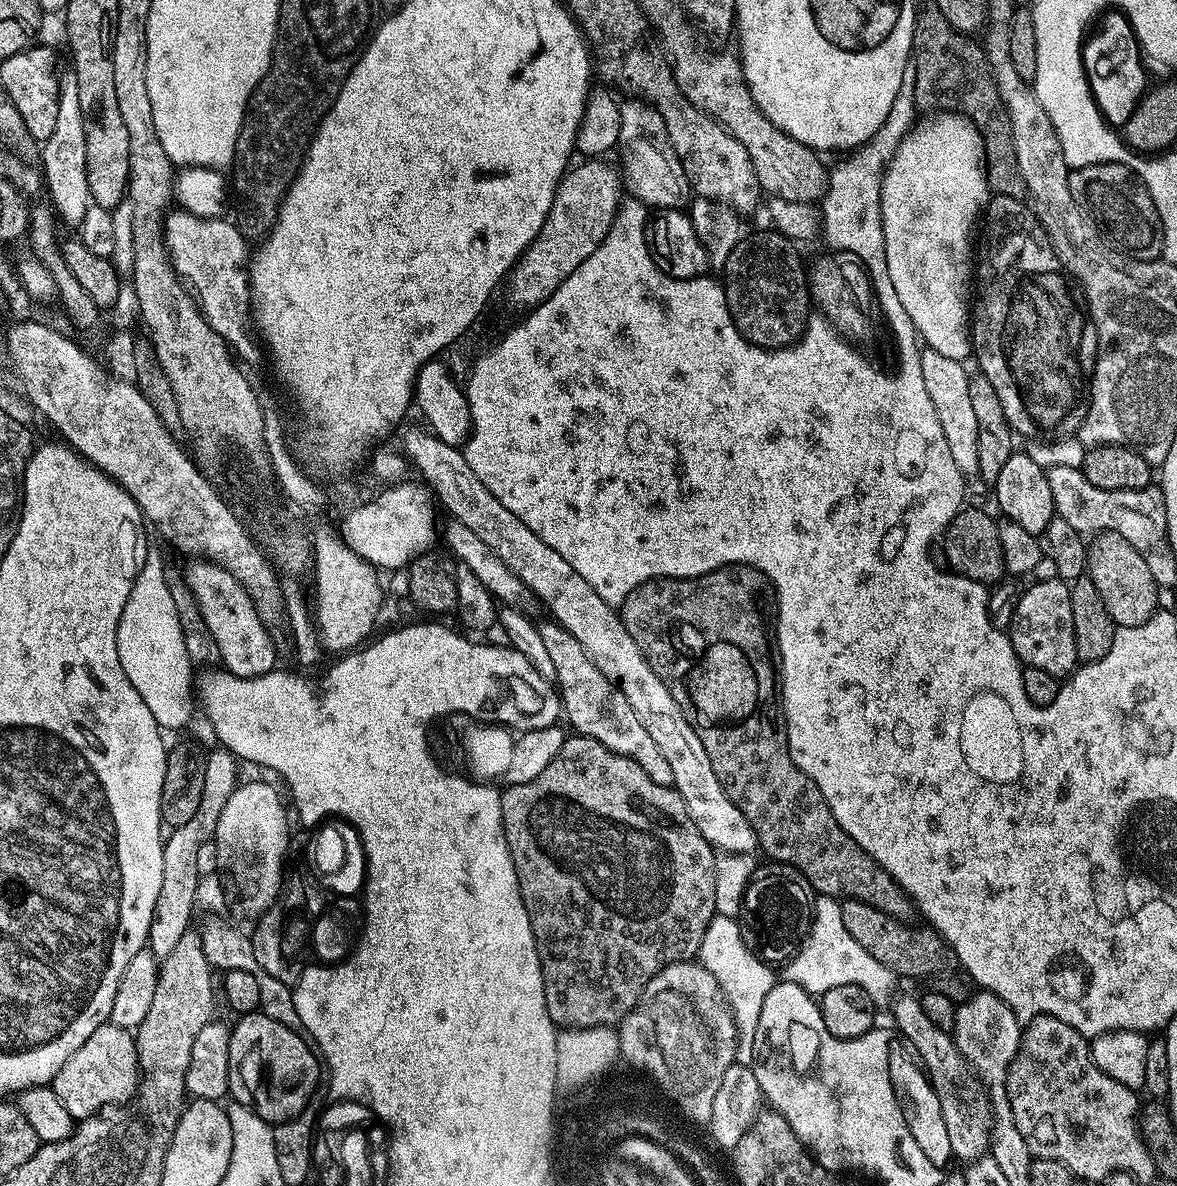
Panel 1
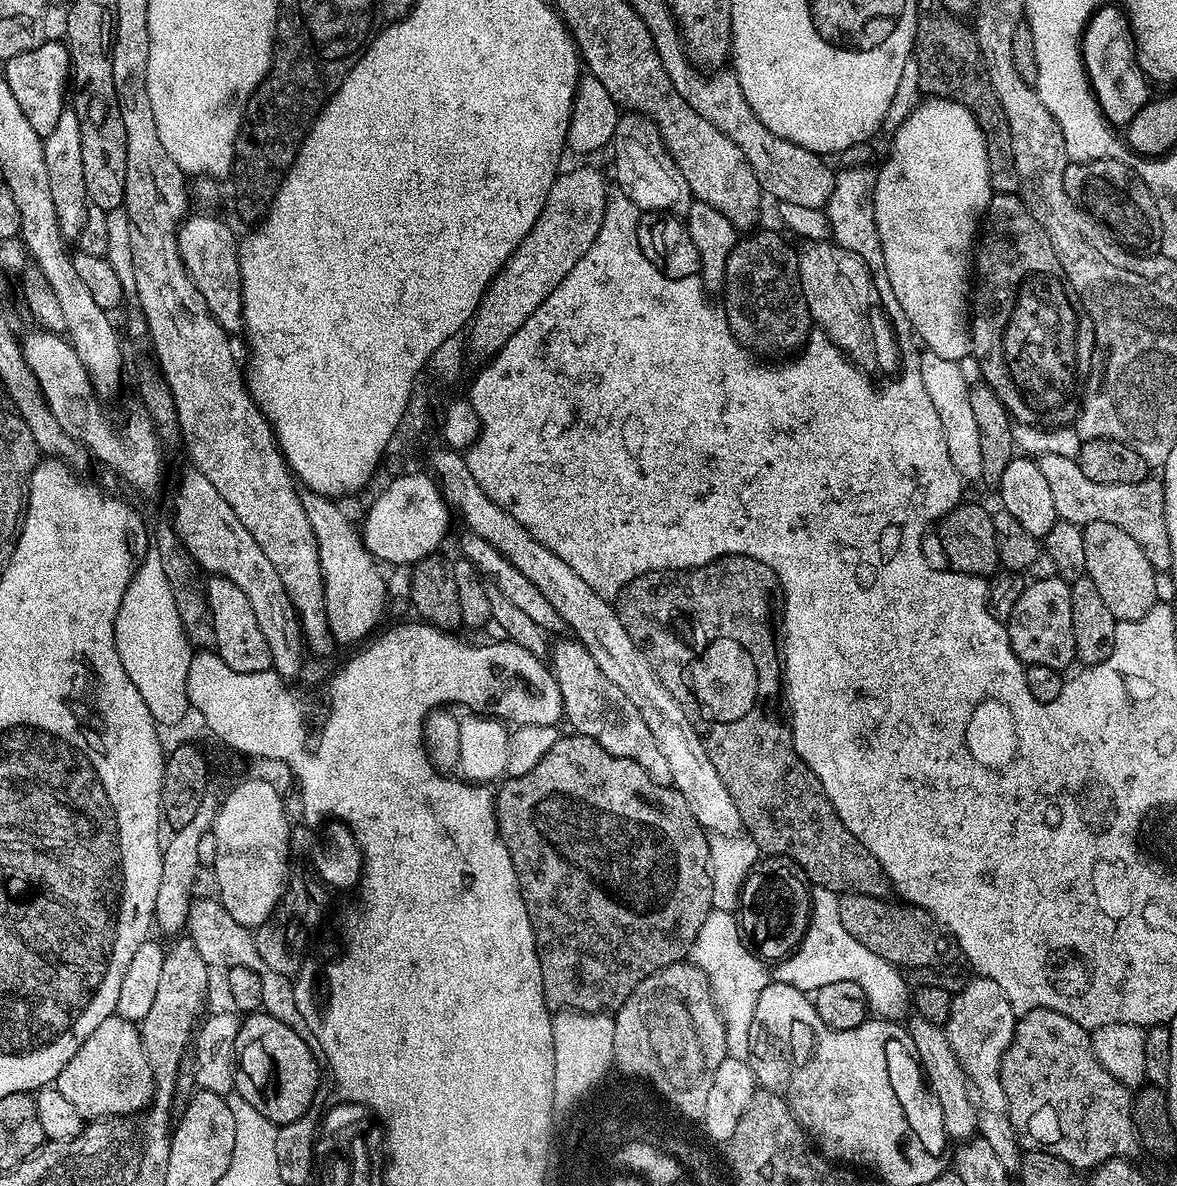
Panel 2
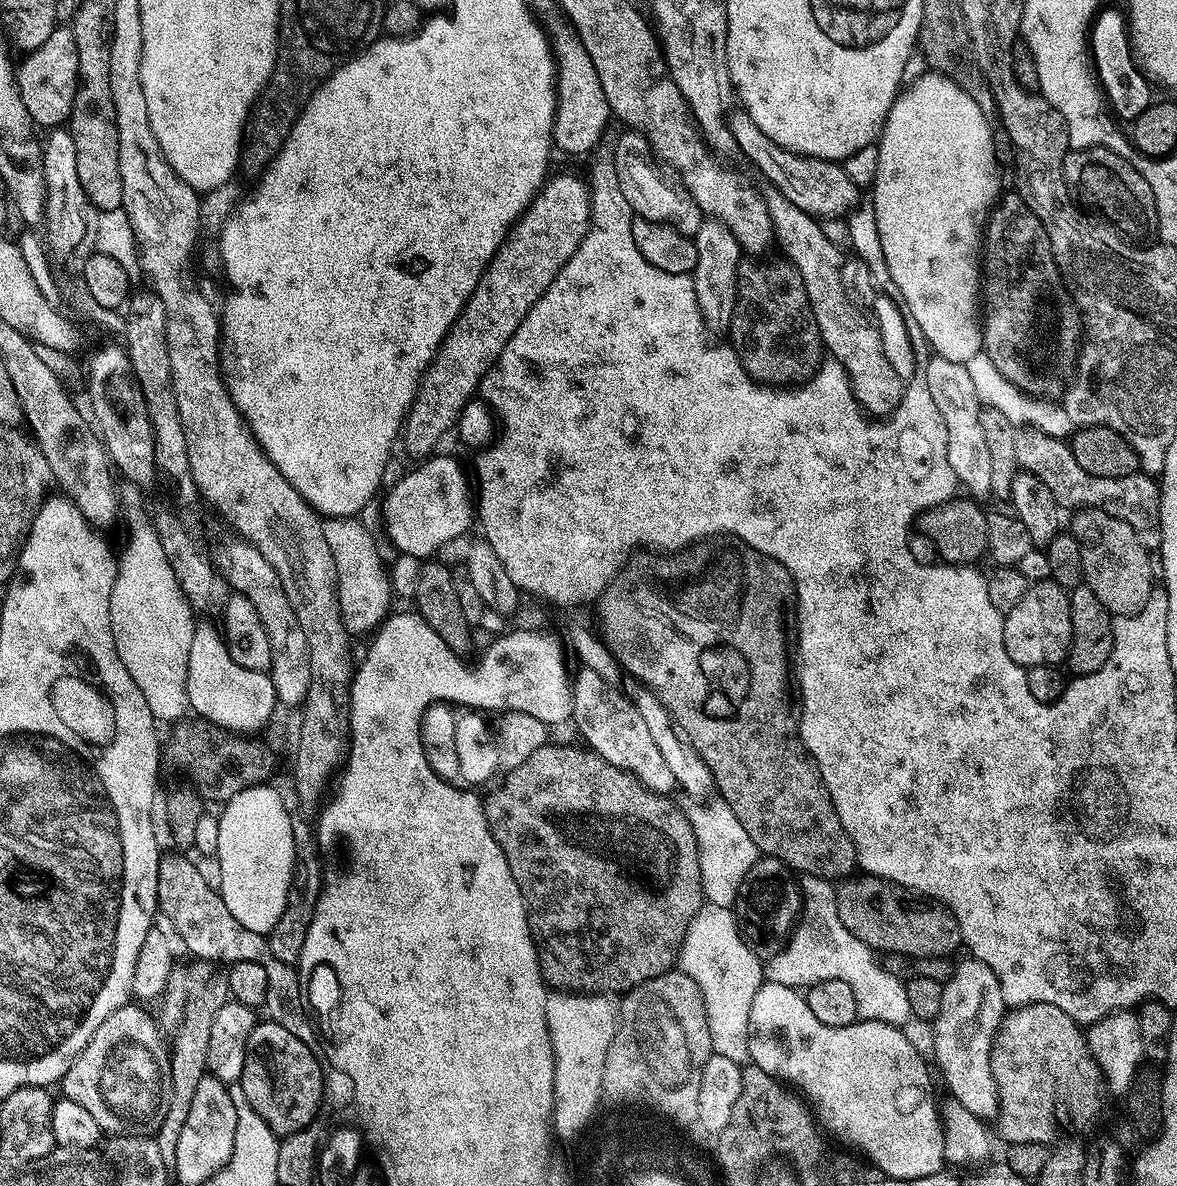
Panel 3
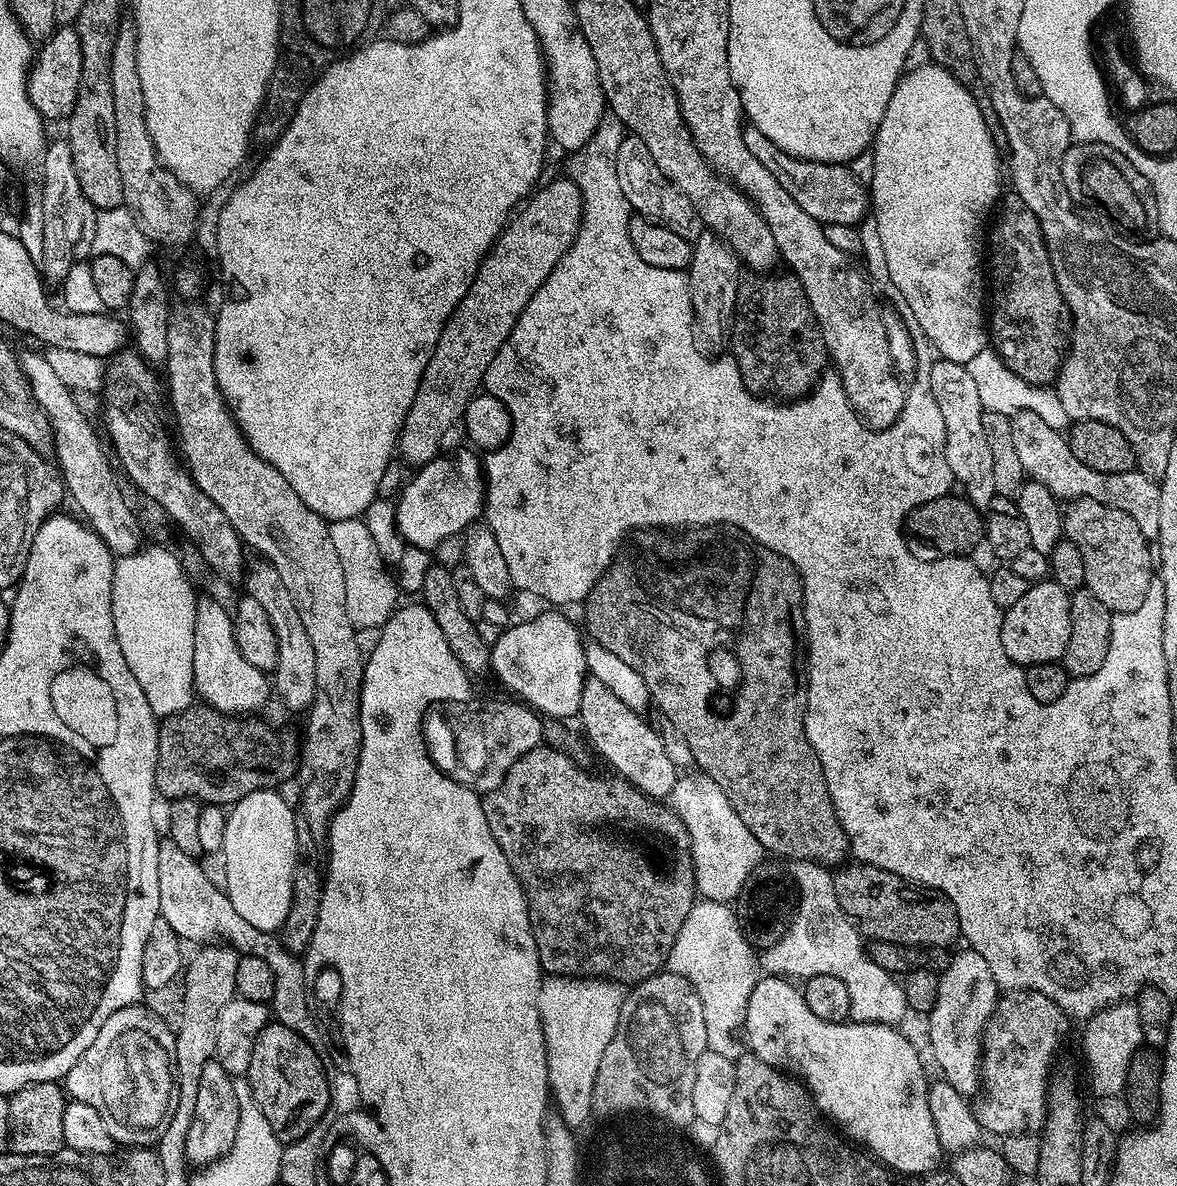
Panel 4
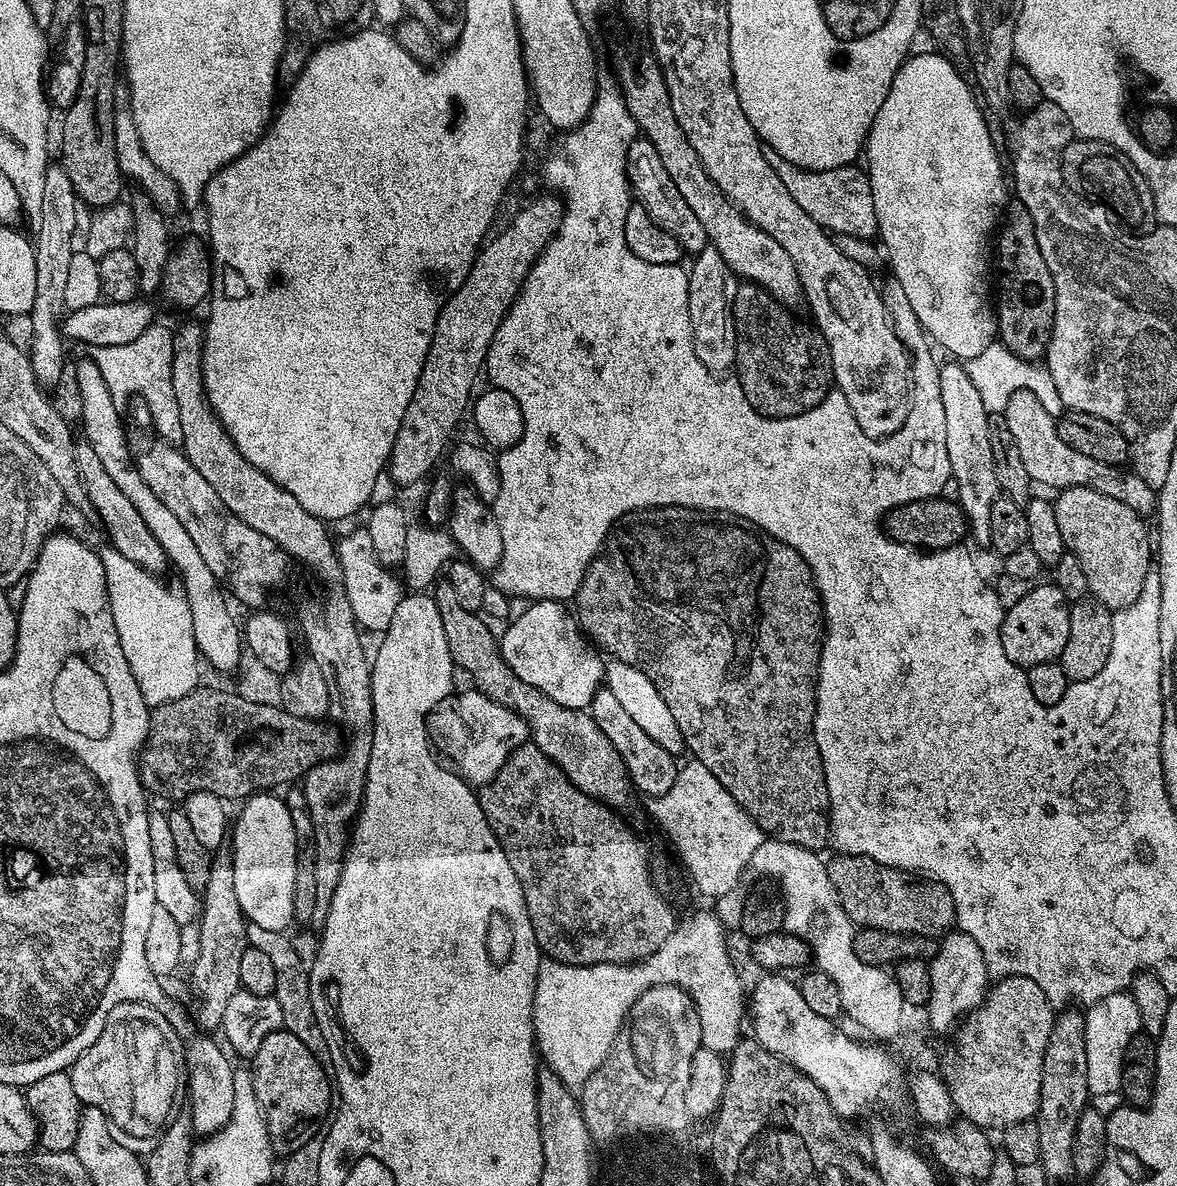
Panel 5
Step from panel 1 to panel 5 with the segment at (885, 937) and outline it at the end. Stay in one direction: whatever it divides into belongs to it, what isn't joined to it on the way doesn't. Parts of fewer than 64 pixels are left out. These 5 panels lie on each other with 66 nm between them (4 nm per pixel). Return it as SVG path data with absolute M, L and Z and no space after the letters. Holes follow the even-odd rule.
M833 855L833 860L827 861L830 882L840 899L840 905L852 919L853 925L860 928L873 928L874 930L890 930L894 934L903 936L930 936L943 937L953 931L956 922L956 907L950 890L944 884L931 878L921 878L911 872L903 872L890 866L882 866L874 862L874 858L865 856Z

